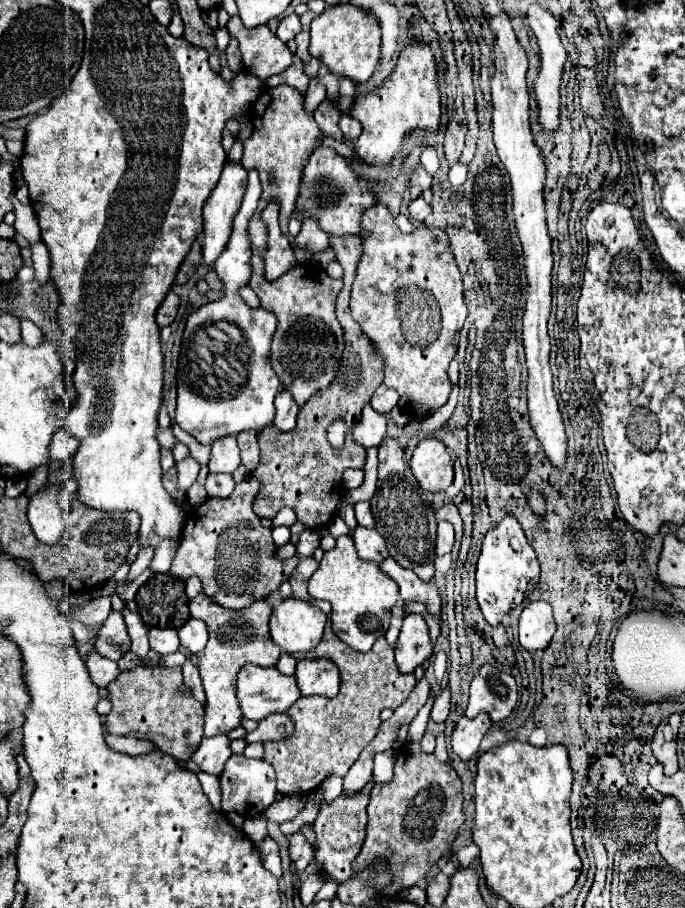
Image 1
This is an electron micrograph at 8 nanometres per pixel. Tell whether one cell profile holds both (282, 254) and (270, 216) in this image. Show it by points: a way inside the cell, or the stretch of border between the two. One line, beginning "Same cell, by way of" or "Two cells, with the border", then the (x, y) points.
Same cell, by way of (274, 236)

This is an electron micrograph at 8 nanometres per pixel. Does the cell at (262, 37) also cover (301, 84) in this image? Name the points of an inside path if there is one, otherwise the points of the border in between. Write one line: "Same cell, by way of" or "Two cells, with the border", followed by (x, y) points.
Two cells, with the border (264, 81), (286, 70), (291, 66), (295, 58)

